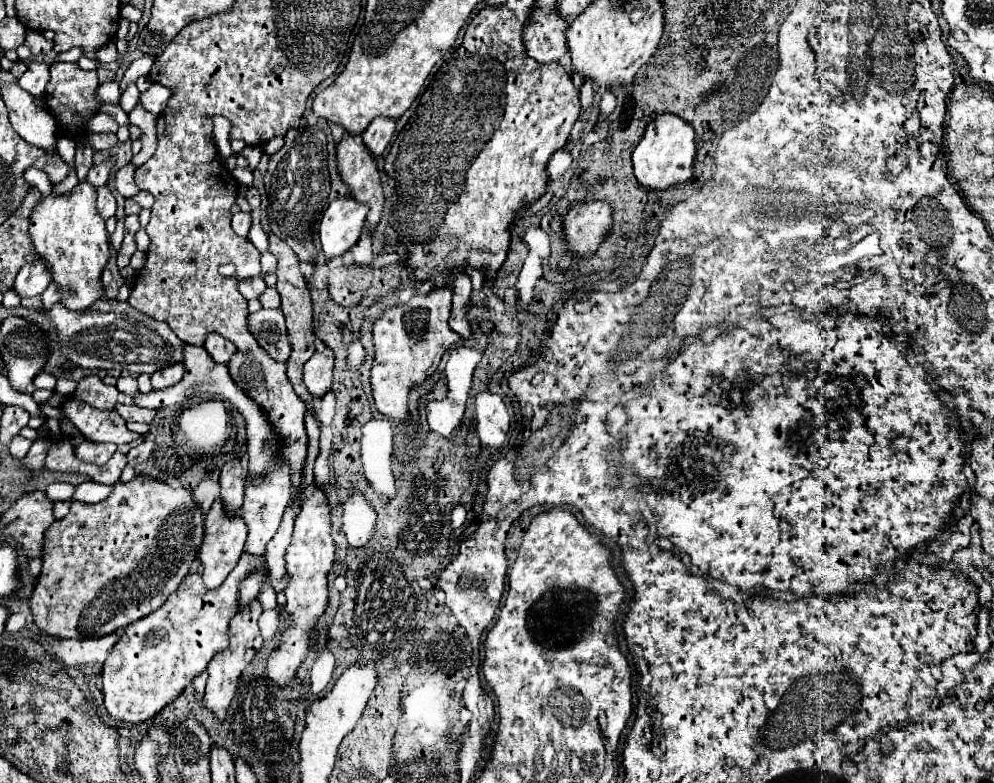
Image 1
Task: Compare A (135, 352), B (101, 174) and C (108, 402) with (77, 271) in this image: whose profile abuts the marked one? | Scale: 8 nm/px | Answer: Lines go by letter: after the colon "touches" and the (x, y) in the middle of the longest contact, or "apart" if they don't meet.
A: touches (80, 310)
B: touches (91, 184)
C: apart

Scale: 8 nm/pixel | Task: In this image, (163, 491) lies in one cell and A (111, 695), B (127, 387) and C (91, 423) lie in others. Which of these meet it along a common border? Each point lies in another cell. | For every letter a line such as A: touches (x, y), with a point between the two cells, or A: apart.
A: touches (160, 606)
B: apart
C: apart

